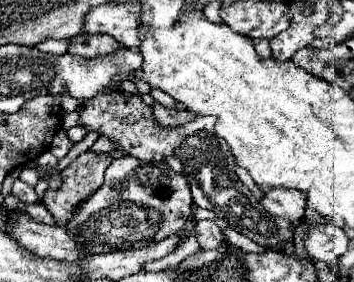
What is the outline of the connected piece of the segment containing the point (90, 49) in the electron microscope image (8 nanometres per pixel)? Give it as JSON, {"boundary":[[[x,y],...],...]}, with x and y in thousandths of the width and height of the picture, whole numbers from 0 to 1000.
{"boundary":[[[215,124],[198,138],[192,188],[237,209],[266,209],[266,202],[311,195],[339,174],[345,160],[328,138],[311,138],[311,124],[243,124],[243,138],[226,138],[226,124]]]}

